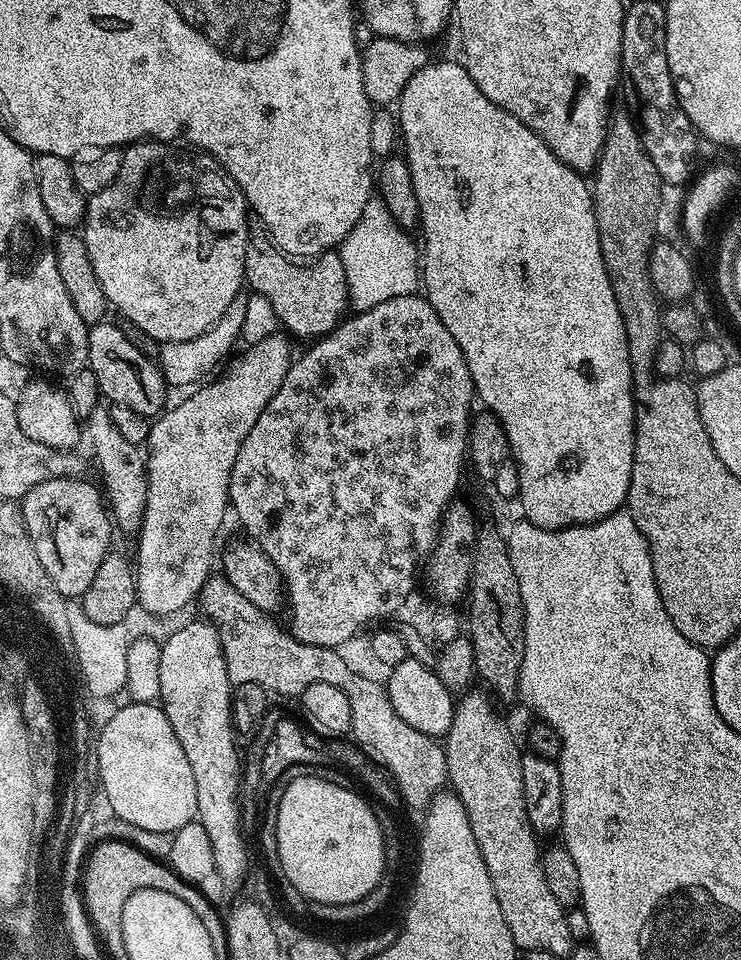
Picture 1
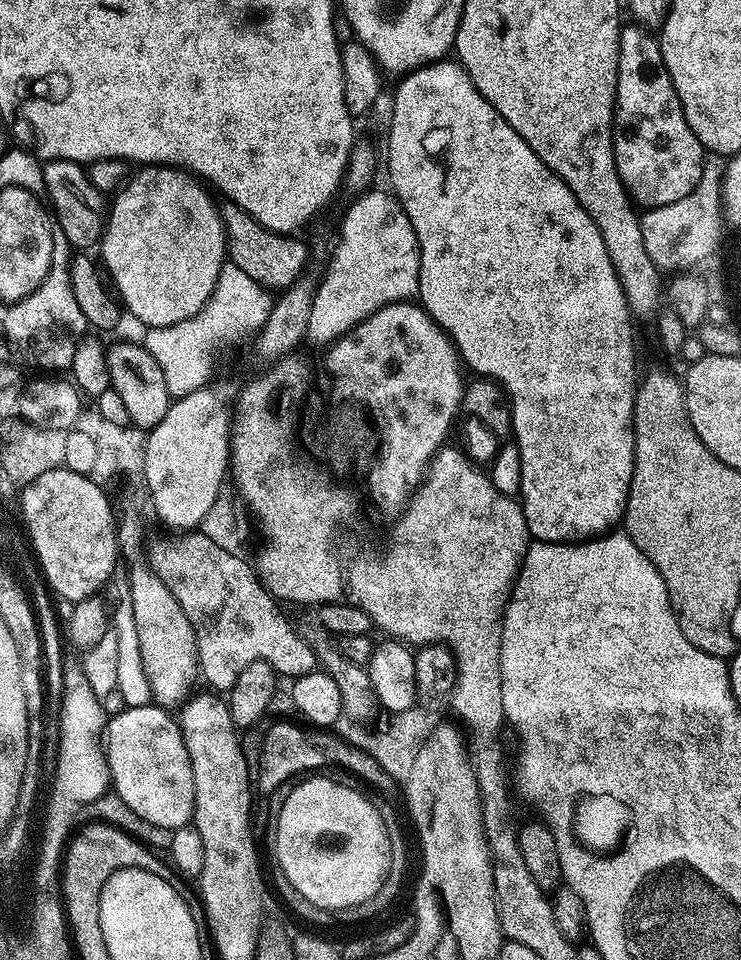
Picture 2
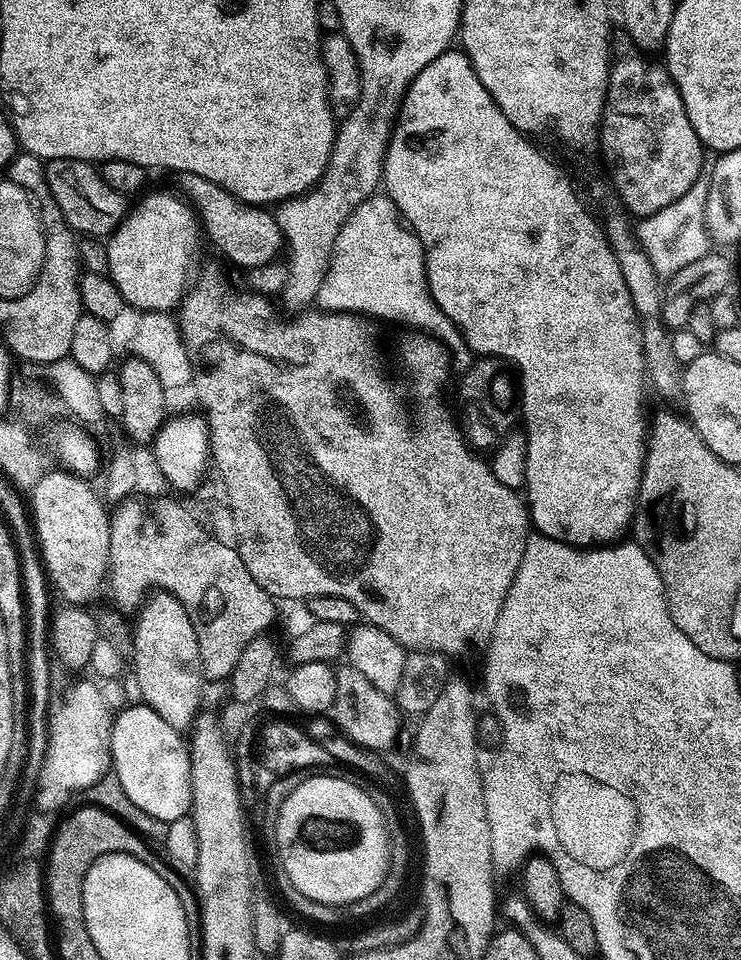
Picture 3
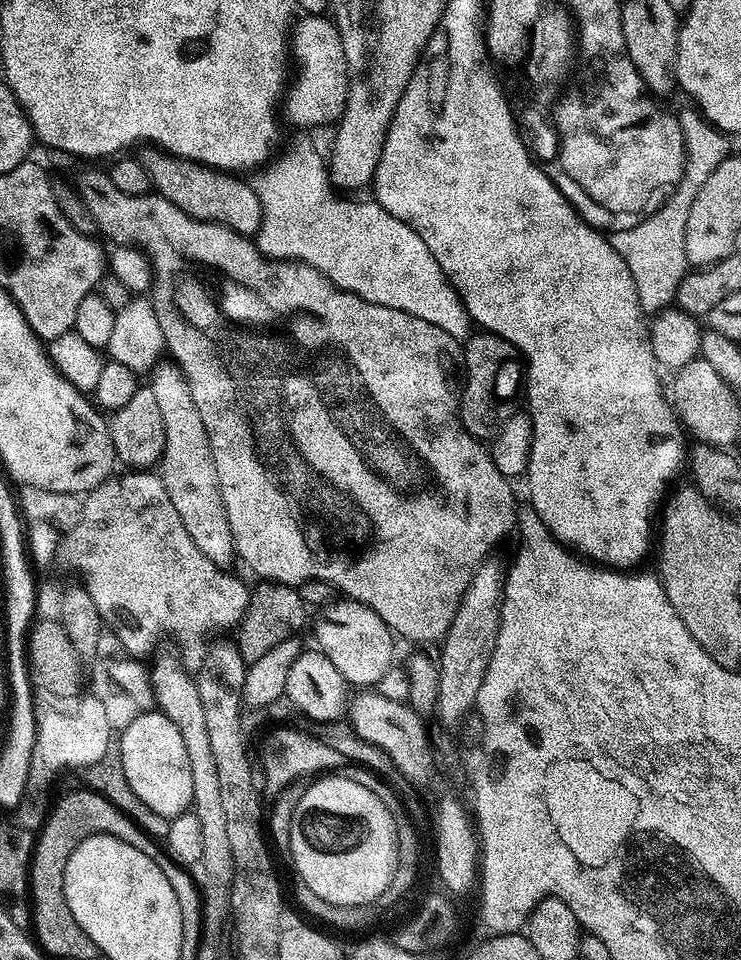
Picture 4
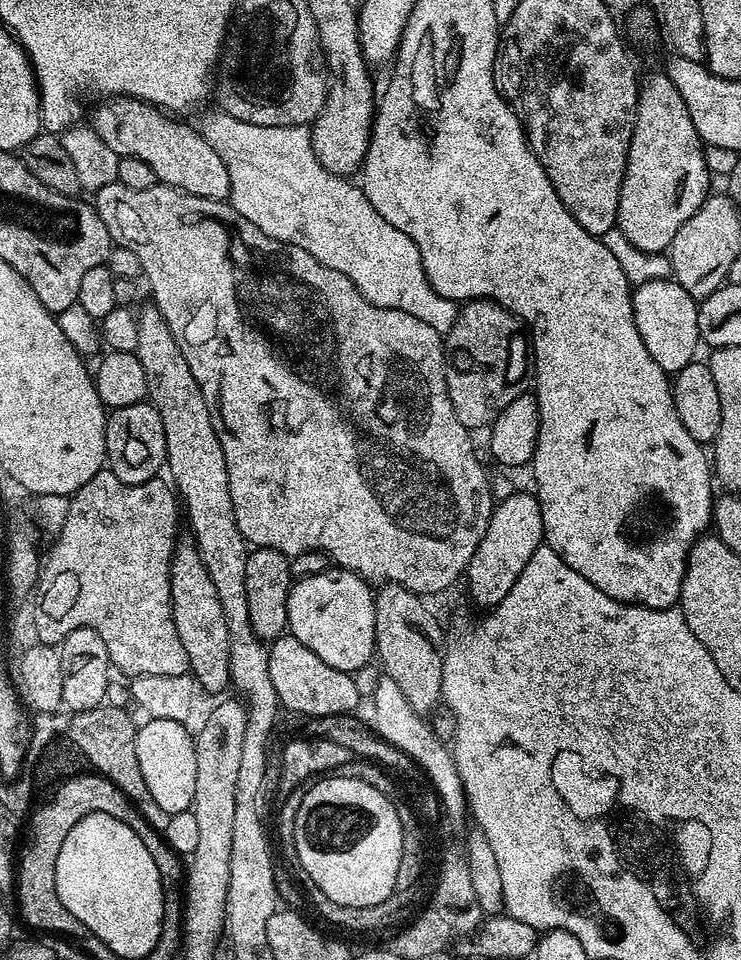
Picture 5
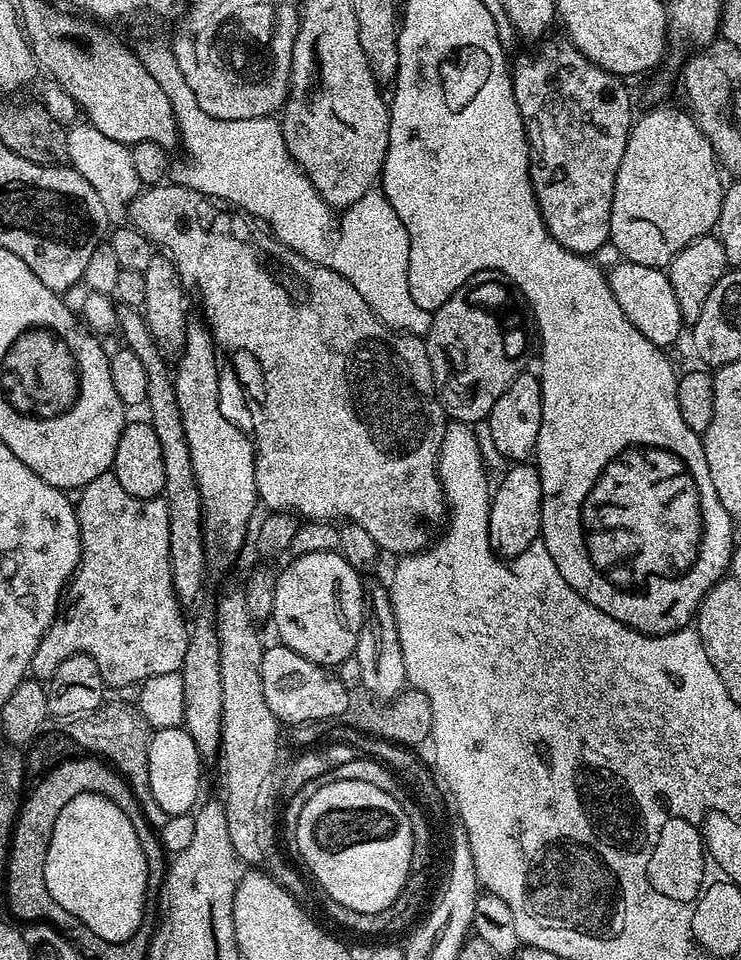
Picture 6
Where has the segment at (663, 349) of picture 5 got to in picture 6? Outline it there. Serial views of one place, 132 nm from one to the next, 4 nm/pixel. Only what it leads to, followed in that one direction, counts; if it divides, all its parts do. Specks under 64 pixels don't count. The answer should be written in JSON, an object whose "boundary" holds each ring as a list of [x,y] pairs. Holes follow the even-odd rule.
{"boundary":[[[621,262],[613,265],[607,273],[608,285],[626,318],[642,335],[650,338],[659,348],[667,349],[686,328],[682,310],[678,310],[678,298],[674,298],[674,286],[670,286],[667,271]]]}

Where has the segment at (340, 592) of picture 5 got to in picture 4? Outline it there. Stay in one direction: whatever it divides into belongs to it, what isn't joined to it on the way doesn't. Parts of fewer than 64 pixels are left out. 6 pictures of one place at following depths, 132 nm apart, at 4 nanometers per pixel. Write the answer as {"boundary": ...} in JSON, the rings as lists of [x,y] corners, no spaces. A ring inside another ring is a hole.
{"boundary":[[[347,598],[339,599],[326,605],[317,614],[315,647],[326,658],[330,658],[330,662],[334,662],[338,674],[342,674],[342,678],[350,686],[374,686],[382,678],[382,674],[386,674],[386,670],[393,667],[394,633],[367,604],[359,604],[357,600]]]}

